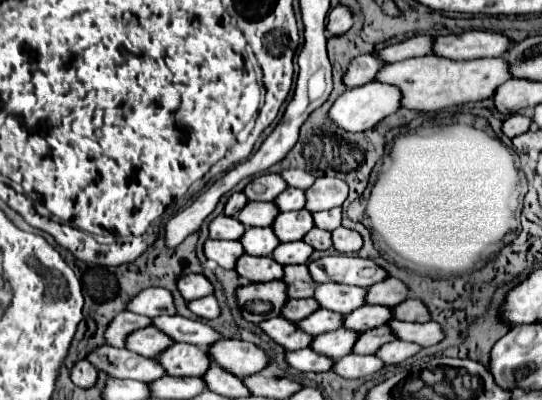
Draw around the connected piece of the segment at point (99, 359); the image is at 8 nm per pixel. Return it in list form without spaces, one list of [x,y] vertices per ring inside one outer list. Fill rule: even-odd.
[[[103,345],[87,357],[97,369],[109,373],[115,379],[137,379],[153,383],[167,375],[167,371],[157,363],[157,359],[145,359],[129,349],[115,349]]]

